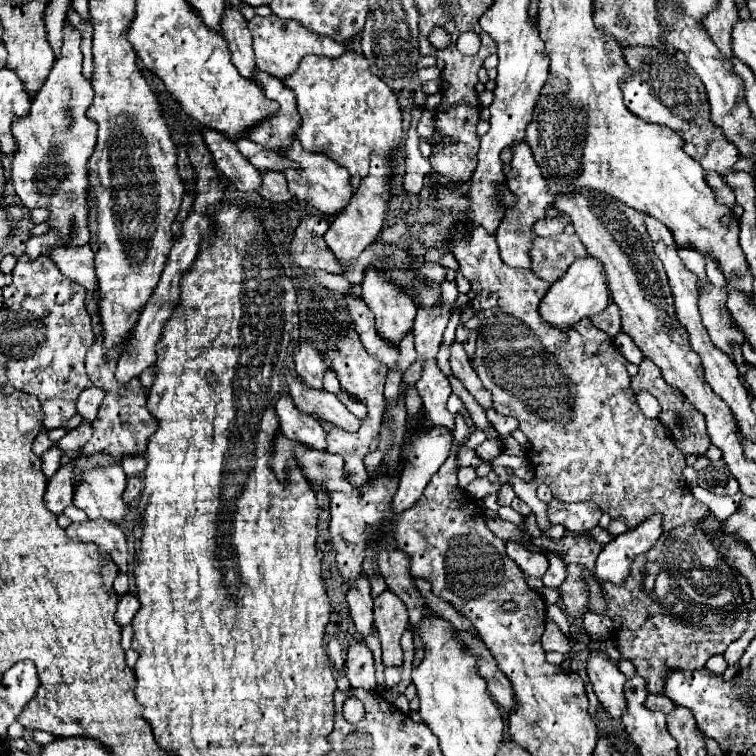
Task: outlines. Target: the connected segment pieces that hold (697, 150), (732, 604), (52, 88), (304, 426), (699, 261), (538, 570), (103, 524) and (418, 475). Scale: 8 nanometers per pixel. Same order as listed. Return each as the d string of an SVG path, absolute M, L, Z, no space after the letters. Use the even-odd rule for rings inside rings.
M641 46L625 48L623 54L633 70L633 78L621 84L625 106L645 122L669 126L675 130L685 140L685 152L695 158L705 170L729 170L739 160L737 146L733 146L733 142L727 142L719 126L713 126L709 118L709 100L705 86L697 74L693 74L693 68L687 64L675 64L675 58L665 52Z
M689 522L661 534L657 544L633 562L631 574L621 586L605 582L601 588L607 600L607 616L613 620L615 644L619 652L629 658L637 672L647 680L647 690L651 694L663 692L663 678L669 670L703 668L711 656L723 654L729 642L741 638L749 626L751 610L743 600L733 568L723 562L723 558L699 532L695 532L693 524Z
M63 24L61 56L55 60L45 84L31 100L27 116L13 120L11 132L15 136L17 152L11 156L11 182L23 206L29 210L43 206L51 212L49 224L61 232L55 246L83 246L89 244L87 228L87 160L93 154L97 130L95 122L87 118L87 108L93 100L91 82L81 74L81 32L71 24Z
M289 394L281 396L277 400L275 414L279 418L279 426L281 426L283 434L289 440L297 440L297 442L313 446L317 450L325 450L325 446L327 446L325 430L313 416L301 414L301 410L297 410L297 406L293 404L293 398Z
M677 247L678 255L686 268L695 273L698 277L698 285L700 288L706 288L710 285L710 281L706 275L705 259L699 252L691 249Z
M507 542L507 556L531 578L543 578L549 566L545 554L527 552L519 542Z
M103 519L71 522L67 526L69 538L83 542L93 542L103 554L109 554L111 560L125 572L127 570L127 538L123 530Z
M415 386L405 388L403 402L407 408L407 420L405 420L405 436L403 436L401 448L399 448L399 460L401 460L399 486L397 486L397 492L391 502L391 510L395 514L405 512L421 498L427 482L441 468L441 464L445 464L445 460L449 458L451 448L453 448L453 434L449 432L449 428L423 424L423 402L421 402L421 396L417 394Z

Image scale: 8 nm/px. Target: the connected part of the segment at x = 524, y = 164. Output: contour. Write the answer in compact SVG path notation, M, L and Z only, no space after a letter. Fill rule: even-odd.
M525 140L517 142L517 146L511 146L513 150L513 160L511 160L511 170L507 174L507 186L511 192L517 196L517 204L513 210L505 212L505 218L501 220L501 226L497 228L497 244L501 252L501 260L507 266L515 268L531 268L531 258L529 258L529 244L533 238L531 226L545 218L545 208L553 204L553 196L547 194L545 178L541 176L541 170L537 168L537 162L533 160L533 154L529 150L529 144Z

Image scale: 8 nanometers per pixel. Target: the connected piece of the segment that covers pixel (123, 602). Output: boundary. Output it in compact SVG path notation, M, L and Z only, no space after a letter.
M127 592L127 594L123 594L123 596L119 596L119 606L117 606L117 622L121 624L121 626L127 626L127 624L131 624L131 620L133 620L133 616L135 616L135 612L139 610L139 600L137 600L137 596L135 594L131 594L131 592Z

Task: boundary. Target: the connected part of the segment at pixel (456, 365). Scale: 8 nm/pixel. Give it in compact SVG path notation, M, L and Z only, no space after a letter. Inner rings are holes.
M453 344L451 348L451 358L449 358L449 364L451 364L451 370L453 374L463 382L463 386L469 390L469 394L485 408L493 408L493 394L489 394L489 390L485 390L485 386L481 384L477 372L471 368L469 364L469 358L467 358L467 352L463 350L461 344Z

